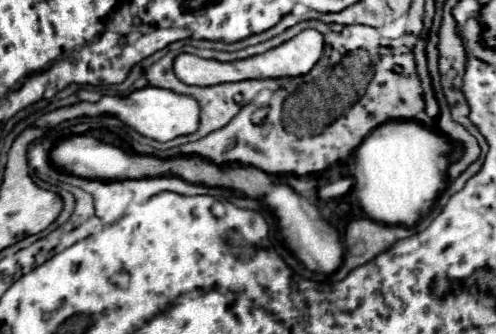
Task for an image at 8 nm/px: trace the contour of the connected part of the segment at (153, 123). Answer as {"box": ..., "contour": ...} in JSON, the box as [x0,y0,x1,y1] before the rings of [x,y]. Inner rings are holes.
{"box":[86,87,200,141],"contour":[[[144,87],[132,91],[128,97],[102,97],[98,103],[86,103],[86,115],[116,115],[126,125],[134,127],[144,137],[156,141],[170,141],[180,135],[196,131],[200,125],[200,105],[192,95],[180,95],[162,87]]]}

